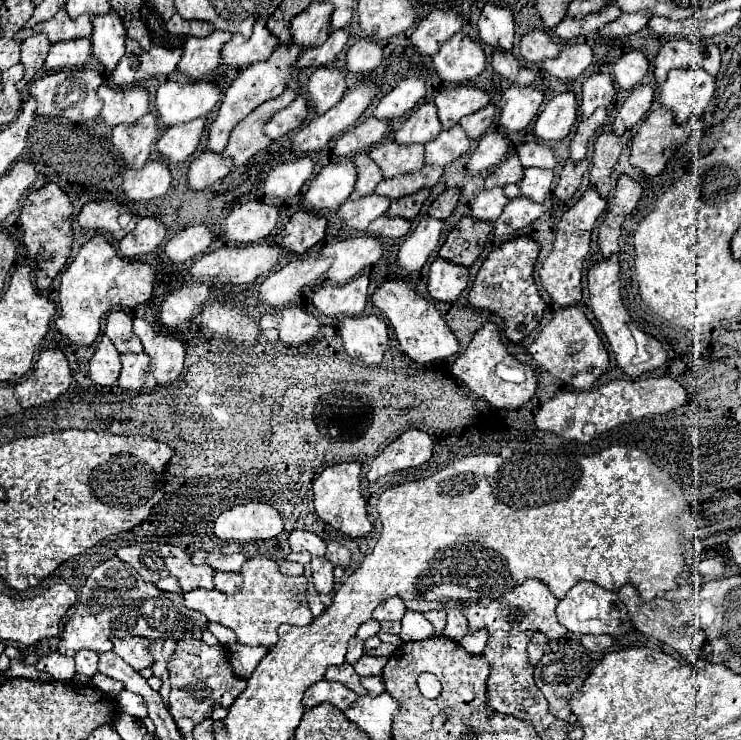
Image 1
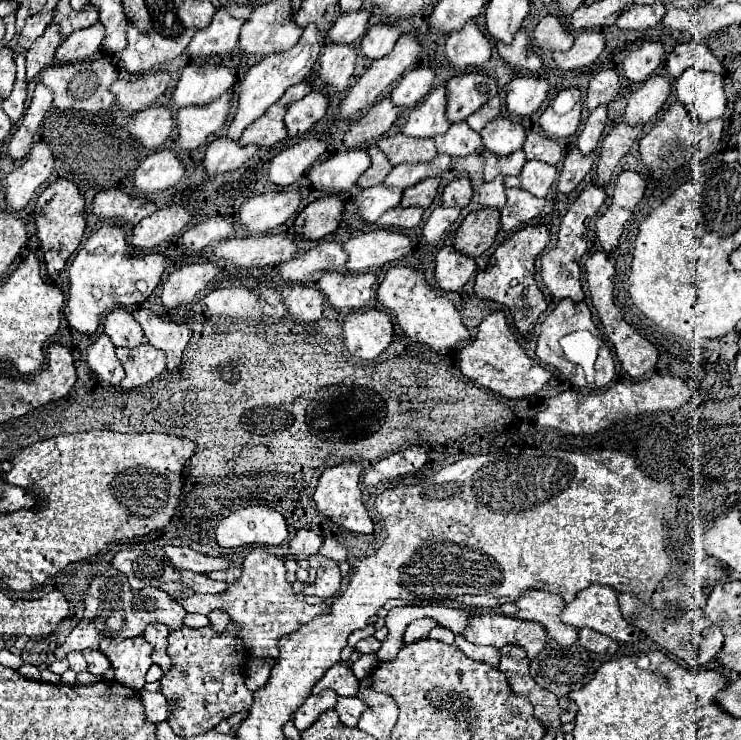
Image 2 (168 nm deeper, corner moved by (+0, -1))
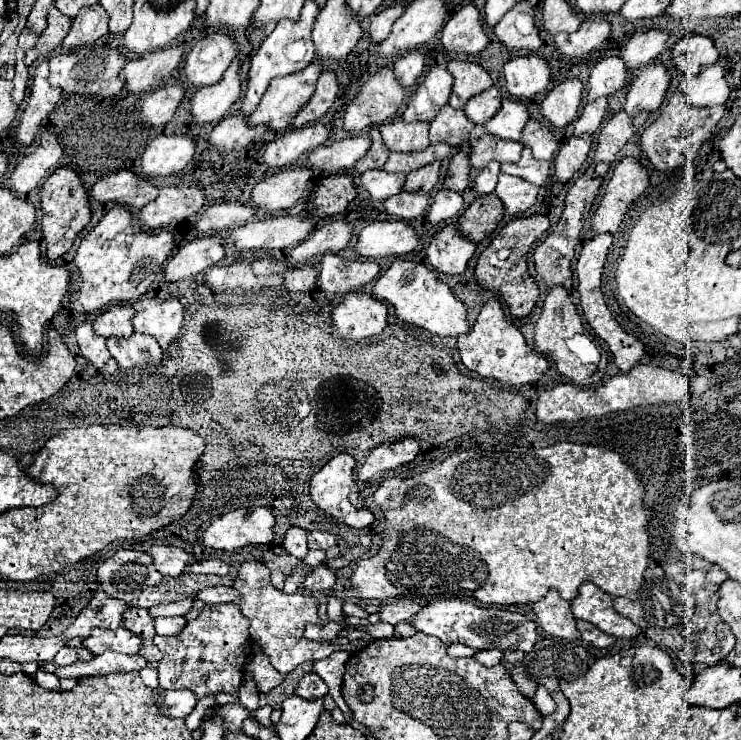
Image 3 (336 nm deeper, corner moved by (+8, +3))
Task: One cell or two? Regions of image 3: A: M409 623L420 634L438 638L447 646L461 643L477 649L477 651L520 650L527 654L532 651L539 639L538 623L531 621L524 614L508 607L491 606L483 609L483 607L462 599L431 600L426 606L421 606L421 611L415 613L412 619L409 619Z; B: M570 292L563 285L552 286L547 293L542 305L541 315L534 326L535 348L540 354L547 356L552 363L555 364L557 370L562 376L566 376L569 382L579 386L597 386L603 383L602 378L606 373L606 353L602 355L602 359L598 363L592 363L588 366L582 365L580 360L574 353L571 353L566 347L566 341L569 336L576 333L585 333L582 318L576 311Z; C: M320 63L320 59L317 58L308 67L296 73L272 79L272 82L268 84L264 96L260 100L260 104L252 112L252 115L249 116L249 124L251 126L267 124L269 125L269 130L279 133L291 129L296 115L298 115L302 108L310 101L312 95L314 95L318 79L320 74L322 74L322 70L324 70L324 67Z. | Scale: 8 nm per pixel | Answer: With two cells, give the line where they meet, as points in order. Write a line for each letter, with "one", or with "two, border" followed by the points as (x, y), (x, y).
A: one
B: one
C: one

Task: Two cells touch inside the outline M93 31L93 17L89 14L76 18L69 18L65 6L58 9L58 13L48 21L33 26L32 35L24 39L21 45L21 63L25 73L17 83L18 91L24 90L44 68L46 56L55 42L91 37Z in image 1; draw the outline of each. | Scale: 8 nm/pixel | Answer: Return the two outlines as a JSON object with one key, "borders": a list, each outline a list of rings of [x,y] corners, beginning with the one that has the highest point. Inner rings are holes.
{"borders":[[[[61,6],[53,18],[33,26],[32,30],[30,30],[32,34],[45,34],[45,37],[48,37],[48,41],[52,44],[82,37],[91,37],[92,31],[93,17],[91,15],[84,14],[80,17],[69,18],[65,6]]],[[[35,33],[24,39],[21,45],[21,63],[24,66],[25,73],[22,80],[17,83],[18,91],[24,90],[44,68],[46,56],[50,51],[52,43],[48,41],[43,33]]]]}

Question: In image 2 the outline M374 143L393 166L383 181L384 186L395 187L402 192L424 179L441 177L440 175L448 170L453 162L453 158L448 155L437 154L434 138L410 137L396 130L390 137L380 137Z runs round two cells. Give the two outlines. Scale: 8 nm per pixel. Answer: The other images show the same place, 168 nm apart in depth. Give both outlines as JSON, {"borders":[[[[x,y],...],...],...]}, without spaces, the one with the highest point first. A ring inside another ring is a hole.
{"borders":[[[[400,130],[394,131],[390,137],[380,137],[374,143],[392,166],[427,163],[437,154],[434,138],[410,137]]],[[[436,154],[436,158],[427,161],[427,163],[396,165],[386,175],[383,184],[386,187],[395,187],[396,190],[403,192],[408,187],[424,181],[424,179],[441,177],[440,175],[449,169],[452,162],[453,158],[448,155]]]]}

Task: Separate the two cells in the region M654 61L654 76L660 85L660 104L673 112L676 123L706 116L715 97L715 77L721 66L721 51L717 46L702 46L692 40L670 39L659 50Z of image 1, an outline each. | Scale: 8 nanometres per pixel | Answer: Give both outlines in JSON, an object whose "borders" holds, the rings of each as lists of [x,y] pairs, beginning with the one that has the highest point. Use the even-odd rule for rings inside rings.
{"borders":[[[[670,39],[659,50],[654,61],[654,76],[658,85],[664,84],[673,69],[697,68],[717,77],[721,66],[721,51],[717,46],[702,46],[692,40]]],[[[697,68],[673,69],[660,85],[660,104],[673,112],[676,123],[706,116],[715,97],[715,77]]]]}

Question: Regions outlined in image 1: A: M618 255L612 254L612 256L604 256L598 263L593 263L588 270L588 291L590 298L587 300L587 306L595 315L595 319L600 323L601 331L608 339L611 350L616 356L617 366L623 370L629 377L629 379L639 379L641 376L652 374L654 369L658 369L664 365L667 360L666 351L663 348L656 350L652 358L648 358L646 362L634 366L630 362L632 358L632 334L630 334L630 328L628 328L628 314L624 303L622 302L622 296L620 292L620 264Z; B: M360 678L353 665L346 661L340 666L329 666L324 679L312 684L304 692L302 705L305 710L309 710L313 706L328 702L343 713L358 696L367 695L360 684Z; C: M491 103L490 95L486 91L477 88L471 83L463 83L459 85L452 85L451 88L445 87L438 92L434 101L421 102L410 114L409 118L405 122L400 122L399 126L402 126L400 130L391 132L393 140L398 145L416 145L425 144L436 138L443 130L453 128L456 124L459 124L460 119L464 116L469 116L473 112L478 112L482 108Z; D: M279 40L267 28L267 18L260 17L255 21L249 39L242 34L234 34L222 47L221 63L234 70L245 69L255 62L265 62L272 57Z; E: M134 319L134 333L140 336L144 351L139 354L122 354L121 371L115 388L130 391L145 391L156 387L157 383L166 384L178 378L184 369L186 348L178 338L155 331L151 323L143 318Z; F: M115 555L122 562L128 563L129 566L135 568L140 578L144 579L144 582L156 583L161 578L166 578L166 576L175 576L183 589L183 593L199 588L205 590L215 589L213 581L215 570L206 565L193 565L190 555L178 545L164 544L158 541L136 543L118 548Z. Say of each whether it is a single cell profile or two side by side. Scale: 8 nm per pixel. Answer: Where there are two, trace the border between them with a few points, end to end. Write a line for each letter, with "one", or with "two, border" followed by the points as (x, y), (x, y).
A: one
B: two, border (324, 679), (341, 683), (351, 689), (357, 696)
C: two, border (434, 101), (437, 116), (443, 129)
D: one
E: two, border (144, 351), (150, 359), (152, 375), (157, 382)
F: one

